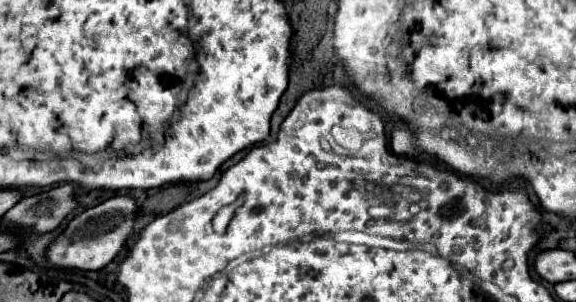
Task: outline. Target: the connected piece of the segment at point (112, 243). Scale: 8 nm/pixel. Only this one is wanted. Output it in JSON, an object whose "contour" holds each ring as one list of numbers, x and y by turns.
{"contour":[[114,195,104,203,86,209,76,215,62,235,54,239,54,243,46,251,46,259,54,267,80,269,80,271,100,271,122,251,128,239,134,237,136,217,140,215,140,207,132,195]]}

